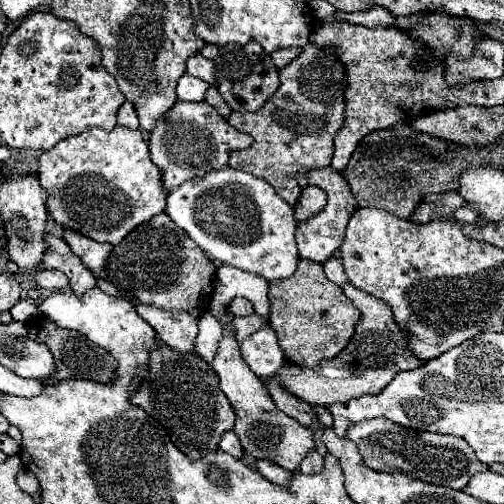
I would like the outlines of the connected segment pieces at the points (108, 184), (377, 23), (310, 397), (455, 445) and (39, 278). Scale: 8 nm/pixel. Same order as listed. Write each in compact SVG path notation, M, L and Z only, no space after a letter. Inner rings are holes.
M115 126L113 130L91 128L77 136L65 138L51 150L43 152L39 158L39 182L47 190L47 210L55 222L63 228L81 232L95 242L119 244L133 228L151 220L155 214L165 212L167 192L161 182L159 168L151 162L147 142L141 138L139 130L129 130Z
M375 6L373 10L361 12L361 14L343 14L341 12L341 18L347 22L353 22L353 24L363 24L367 28L387 28L393 24L395 16L391 12L387 12L387 8Z
M353 284L343 286L345 296L353 302L353 306L361 312L361 322L357 324L355 336L347 344L347 348L333 360L323 360L313 368L295 366L291 362L283 364L283 368L273 376L289 394L311 406L329 406L333 402L347 402L351 398L359 398L363 394L379 394L401 370L413 370L421 362L407 348L407 338L395 324L391 310L371 294L355 288Z
M371 418L365 422L351 424L347 428L347 438L355 442L363 462L373 470L385 470L385 472L399 470L417 480L437 486L447 486L453 490L463 490L469 478L477 474L477 470L487 470L487 464L479 462L473 448L463 438L411 430L387 418Z
M41 268L41 270L37 270L35 272L35 284L39 286L39 288L43 288L43 290L63 290L63 288L67 288L67 276L61 272L61 270L45 270L45 268Z

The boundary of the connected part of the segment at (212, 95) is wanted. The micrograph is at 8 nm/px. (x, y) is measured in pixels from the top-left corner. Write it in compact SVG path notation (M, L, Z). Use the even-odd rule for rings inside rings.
M211 86L211 88L207 90L205 102L209 102L209 104L211 104L211 106L213 106L213 108L215 108L215 110L217 110L217 112L223 116L223 118L227 118L227 116L233 112L233 110L229 108L229 104L223 100L223 96L219 94L219 90L217 90L215 86Z

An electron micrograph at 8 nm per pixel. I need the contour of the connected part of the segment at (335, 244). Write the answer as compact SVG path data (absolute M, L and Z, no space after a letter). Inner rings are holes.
M331 166L321 168L321 170L315 170L315 172L309 172L307 174L307 184L315 184L315 186L323 188L329 194L329 200L327 200L327 206L321 212L313 214L309 220L305 220L305 222L301 222L297 226L295 238L297 238L297 248L299 248L299 256L301 258L309 258L309 260L315 260L315 262L321 262L323 264L343 244L347 222L349 222L351 214L357 210L357 204L355 204L355 200L351 196L349 186L345 184L341 172L333 172Z

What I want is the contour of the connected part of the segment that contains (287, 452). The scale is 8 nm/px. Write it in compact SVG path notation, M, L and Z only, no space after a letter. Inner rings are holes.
M225 310L223 316L219 318L219 322L223 326L223 336L219 340L219 348L217 348L211 368L217 372L217 376L221 380L221 390L225 392L225 396L229 398L229 402L235 410L237 420L235 420L233 432L239 436L245 452L251 454L253 458L257 458L257 460L267 458L289 472L297 472L301 460L305 458L305 452L315 448L313 430L303 428L297 420L279 412L273 398L269 396L263 380L259 376L255 376L255 372L251 372L251 368L247 368L245 360L241 358L241 348L239 348L239 342L235 340L235 328L233 328L231 320L233 320L233 316L229 310Z

